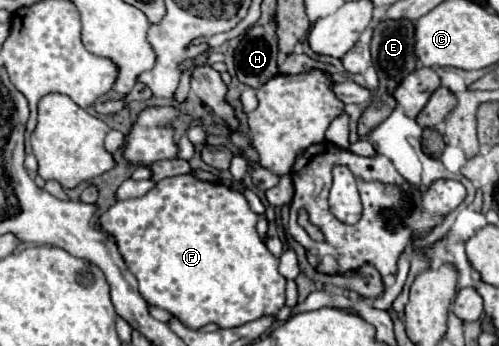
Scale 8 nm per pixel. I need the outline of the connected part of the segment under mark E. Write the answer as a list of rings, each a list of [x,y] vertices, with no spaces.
[[[400,18],[400,20],[378,22],[372,34],[372,62],[380,78],[380,86],[376,90],[376,110],[372,100],[358,120],[358,136],[366,136],[372,128],[376,128],[380,122],[384,122],[392,114],[392,110],[396,108],[394,90],[418,66],[418,56],[414,56],[414,20]]]

